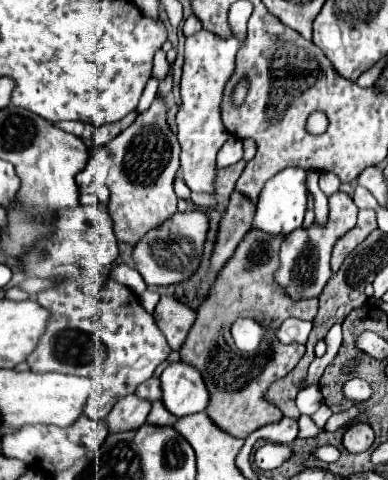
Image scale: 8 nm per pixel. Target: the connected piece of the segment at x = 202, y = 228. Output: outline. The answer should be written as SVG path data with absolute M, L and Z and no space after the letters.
M190 209L186 213L172 215L166 227L158 227L158 231L150 231L150 235L144 235L138 247L134 247L132 257L146 285L176 285L190 279L198 271L202 261L208 223L210 219L206 213L202 213L200 209Z

